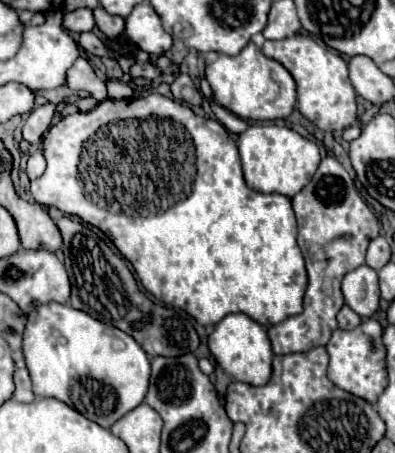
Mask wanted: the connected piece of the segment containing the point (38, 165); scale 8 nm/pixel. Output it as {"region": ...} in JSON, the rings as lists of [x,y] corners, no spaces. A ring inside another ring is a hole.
{"region":[[[38,148],[34,154],[30,154],[26,172],[28,172],[28,178],[30,178],[30,180],[38,178],[38,176],[44,172],[44,156],[40,154],[40,148]]]}

